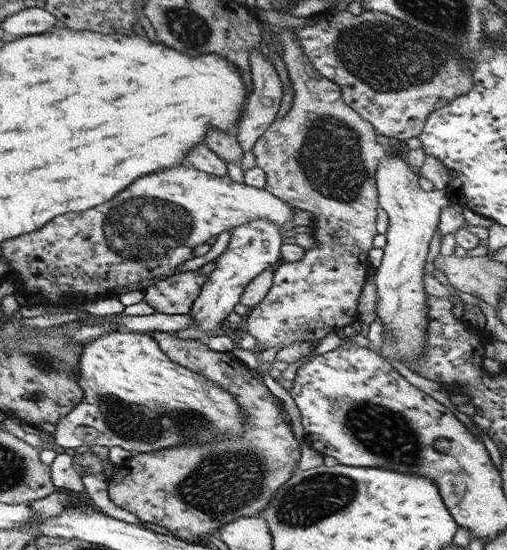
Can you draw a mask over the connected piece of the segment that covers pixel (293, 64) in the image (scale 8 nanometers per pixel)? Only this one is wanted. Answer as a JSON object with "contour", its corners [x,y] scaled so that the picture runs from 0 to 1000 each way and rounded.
{"contour":[[[558,51],[552,71],[558,109],[580,162],[580,184],[566,207],[542,216],[497,271],[505,302],[517,305],[527,320],[521,344],[580,378],[617,387],[615,427],[627,447],[604,455],[590,476],[554,475],[540,487],[540,516],[533,531],[511,553],[495,558],[483,575],[479,596],[525,635],[546,629],[558,635],[578,622],[611,620],[621,625],[645,607],[667,604],[671,596],[694,591],[704,582],[708,540],[732,489],[726,460],[738,451],[736,435],[746,425],[742,382],[748,364],[740,311],[748,287],[759,282],[763,271],[763,265],[744,258],[740,233],[684,193],[673,178],[669,156],[621,127],[590,84],[582,55]]]}

